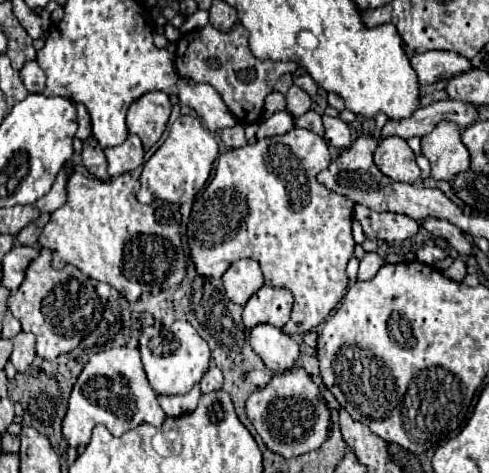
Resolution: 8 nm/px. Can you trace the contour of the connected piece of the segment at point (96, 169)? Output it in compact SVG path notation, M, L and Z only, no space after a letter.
M90 136L84 140L84 150L82 150L82 160L84 160L84 166L86 170L100 178L100 180L108 180L108 172L106 172L106 156L104 156L104 150L102 146Z

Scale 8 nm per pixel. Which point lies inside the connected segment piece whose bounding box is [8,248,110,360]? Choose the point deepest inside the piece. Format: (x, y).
(60, 306)

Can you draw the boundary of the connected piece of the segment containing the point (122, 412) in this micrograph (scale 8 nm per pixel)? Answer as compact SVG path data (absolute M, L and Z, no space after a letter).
M112 348L94 354L78 376L62 420L62 436L68 446L84 450L90 444L90 434L96 424L104 424L112 436L122 436L144 422L158 428L164 420L166 414L148 384L138 348Z

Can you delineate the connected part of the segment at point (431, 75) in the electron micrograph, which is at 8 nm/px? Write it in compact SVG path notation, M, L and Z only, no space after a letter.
M430 50L424 54L414 54L412 68L418 76L420 86L426 86L442 80L444 76L452 78L470 70L470 62L464 56L458 56L454 52Z

